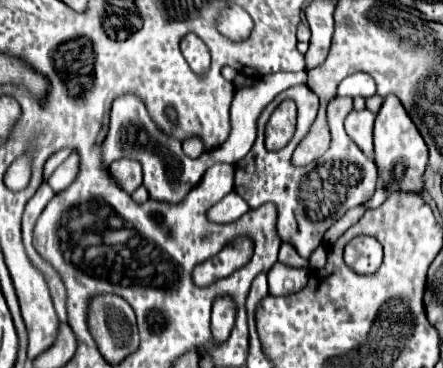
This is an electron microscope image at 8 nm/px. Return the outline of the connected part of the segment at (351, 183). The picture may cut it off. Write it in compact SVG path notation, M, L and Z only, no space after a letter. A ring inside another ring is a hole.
M300 84L294 86L282 94L278 94L260 114L258 118L258 136L252 146L252 150L236 164L236 176L234 176L234 192L238 192L250 208L258 208L262 204L274 204L278 210L278 220L276 220L276 230L278 236L284 242L294 244L298 254L302 258L310 258L314 248L322 244L324 232L340 220L350 208L358 204L366 204L374 190L376 190L376 178L378 178L378 168L376 162L366 158L360 148L350 140L350 136L344 130L344 118L352 110L352 98L348 96L336 96L328 104L328 124L332 132L332 144L328 154L318 158L318 162L306 166L306 168L292 168L292 152L298 146L298 142L308 134L308 128L312 126L316 112L318 112L318 96L310 92L308 86ZM292 98L298 106L298 126L294 140L288 142L286 148L278 152L268 152L264 148L264 124L268 122L270 114L284 100Z

